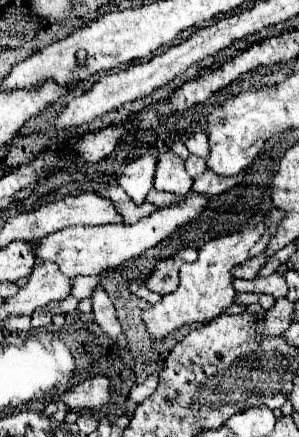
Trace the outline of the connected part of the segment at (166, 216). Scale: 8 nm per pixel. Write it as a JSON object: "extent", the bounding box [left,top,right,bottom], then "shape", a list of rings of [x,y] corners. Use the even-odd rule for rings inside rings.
{"extent":[36,191,208,277],"shape":[[[190,191],[180,203],[162,207],[134,225],[118,223],[118,225],[100,225],[100,227],[66,227],[62,231],[56,231],[54,235],[46,235],[40,241],[36,241],[36,255],[40,261],[58,263],[66,277],[100,275],[102,271],[114,269],[120,263],[132,257],[138,257],[146,249],[168,239],[182,225],[194,221],[206,207],[208,207],[208,197],[202,193]]]}

